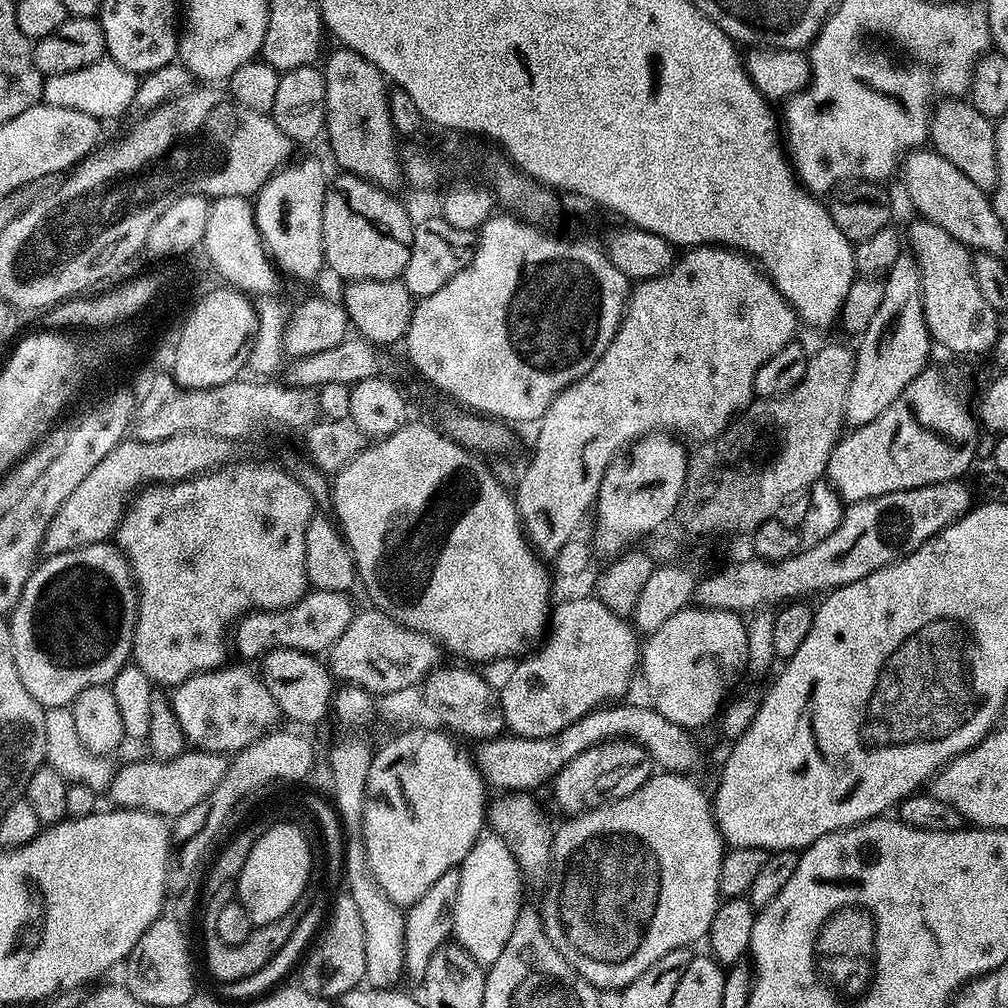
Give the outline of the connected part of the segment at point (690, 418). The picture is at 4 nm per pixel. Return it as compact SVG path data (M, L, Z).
M701 246L698 248L689 248L683 253L684 257L677 259L671 269L663 272L661 276L655 276L649 280L639 281L631 289L628 303L624 309L624 317L620 320L618 330L606 346L602 358L594 362L594 366L578 382L566 386L550 402L546 414L541 416L538 421L540 429L536 432L536 449L532 452L532 457L528 460L528 465L524 468L524 473L520 476L520 481L514 487L514 499L516 502L516 512L520 516L520 523L524 526L524 534L528 538L528 543L541 557L556 556L568 544L568 539L580 528L580 523L584 520L584 515L593 511L596 503L596 495L600 489L602 478L610 466L610 462L615 460L621 452L629 446L648 436L651 432L667 432L681 441L696 440L703 442L705 440L714 440L725 428L731 425L734 417L743 412L754 399L752 387L754 386L754 374L768 361L771 356L778 354L782 346L793 343L798 325L798 317L792 307L778 294L778 290L772 285L767 275L749 257L743 252L738 252L730 248L719 246Z

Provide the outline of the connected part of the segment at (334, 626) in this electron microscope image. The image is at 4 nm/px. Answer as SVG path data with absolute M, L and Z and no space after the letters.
M309 590L298 602L288 608L249 612L236 621L230 632L230 644L244 662L259 661L270 650L298 650L313 654L327 653L342 638L346 626L350 626L354 607L342 592L318 592Z

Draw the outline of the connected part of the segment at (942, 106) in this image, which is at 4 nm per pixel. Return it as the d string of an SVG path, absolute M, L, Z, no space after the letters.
M944 98L933 107L932 118L928 122L928 138L931 147L946 162L958 166L974 186L991 190L996 187L996 126L986 119L964 98Z

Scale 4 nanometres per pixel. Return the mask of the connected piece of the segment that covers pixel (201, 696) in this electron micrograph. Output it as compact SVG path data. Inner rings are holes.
M239 663L199 672L171 689L172 709L178 718L185 741L202 752L235 754L255 740L268 735L282 717L270 690L251 667ZM244 667L244 668L239 668Z

